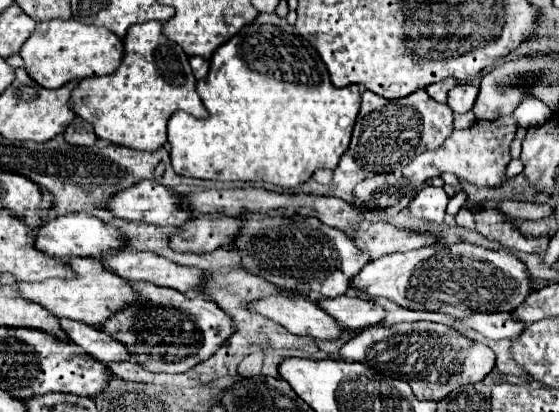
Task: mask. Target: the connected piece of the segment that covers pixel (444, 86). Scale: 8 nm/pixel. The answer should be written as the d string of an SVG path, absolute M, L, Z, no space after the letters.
M446 78L446 80L442 80L442 82L430 84L430 86L426 88L426 92L428 92L436 102L444 104L446 98L448 98L448 92L450 92L456 84L458 84L458 80L454 80L454 78Z

